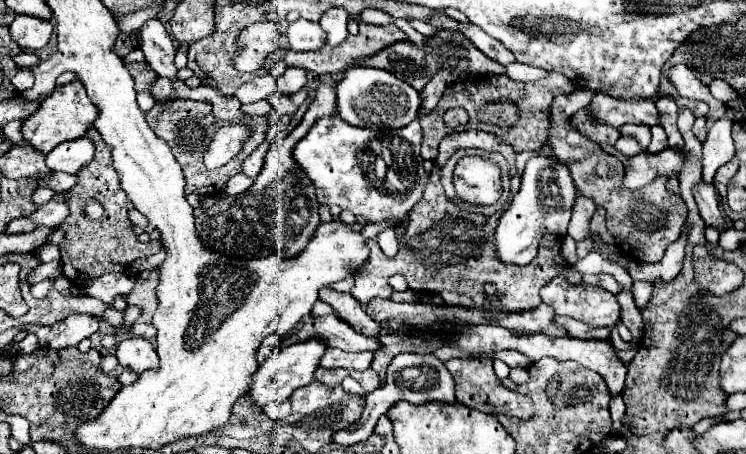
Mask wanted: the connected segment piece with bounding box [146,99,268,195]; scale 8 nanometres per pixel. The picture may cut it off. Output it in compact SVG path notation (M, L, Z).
M176 99L176 101L168 101L168 103L156 103L154 109L146 115L146 121L154 129L154 133L168 143L174 157L180 161L180 167L182 167L184 179L186 179L186 193L198 193L198 195L218 195L226 187L228 179L242 171L242 161L264 141L266 129L268 129L266 117L258 117L258 121L248 123L248 127L254 129L254 131L252 131L250 141L246 141L244 149L240 151L240 155L236 159L232 159L228 165L224 165L216 171L208 171L202 163L206 143L210 143L216 129L226 125L226 121L218 121L218 119L212 117L212 109L210 109L208 103L190 101L190 99Z

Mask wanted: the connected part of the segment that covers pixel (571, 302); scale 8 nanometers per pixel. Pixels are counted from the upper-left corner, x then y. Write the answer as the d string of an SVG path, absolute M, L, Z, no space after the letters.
M550 281L540 297L556 315L578 319L590 327L614 327L620 319L620 305L612 293L592 285L572 285L568 281Z

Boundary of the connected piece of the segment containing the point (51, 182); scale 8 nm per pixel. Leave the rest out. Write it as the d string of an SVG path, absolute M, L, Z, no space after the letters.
M52 173L50 179L46 179L46 181L38 181L38 185L52 187L54 191L72 189L72 185L76 185L76 175L70 175L70 173Z

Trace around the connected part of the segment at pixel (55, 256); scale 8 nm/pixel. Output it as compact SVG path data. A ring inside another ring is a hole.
M46 243L46 245L42 245L42 247L36 251L36 255L38 255L38 259L44 261L44 263L48 263L48 261L58 261L58 259L60 259L60 249L58 249L56 245L52 245L52 243Z

